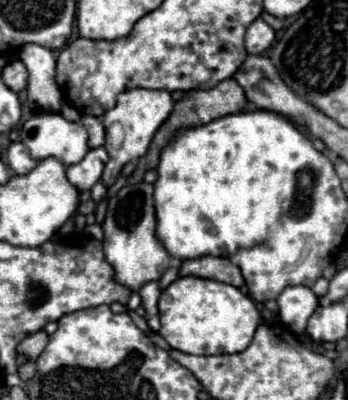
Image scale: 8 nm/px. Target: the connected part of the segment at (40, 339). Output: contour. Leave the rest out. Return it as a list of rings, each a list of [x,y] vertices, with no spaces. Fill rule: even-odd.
[[[37,331],[29,337],[25,337],[25,341],[21,341],[21,345],[17,345],[17,353],[27,355],[29,359],[35,359],[35,357],[41,355],[47,341],[49,341],[49,335],[45,331]]]

